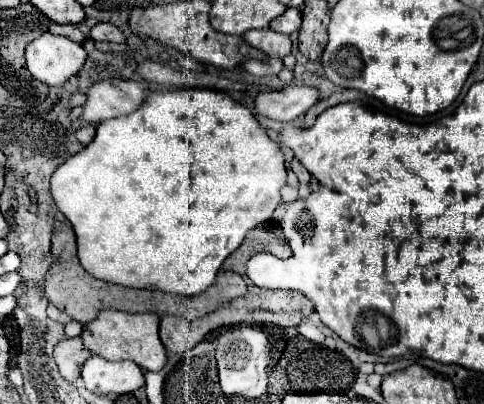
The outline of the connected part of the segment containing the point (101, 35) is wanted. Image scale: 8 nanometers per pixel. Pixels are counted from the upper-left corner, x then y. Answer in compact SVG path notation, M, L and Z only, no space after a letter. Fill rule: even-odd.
M97 23L91 29L91 37L95 41L109 41L109 43L125 43L127 41L123 31L111 23Z

